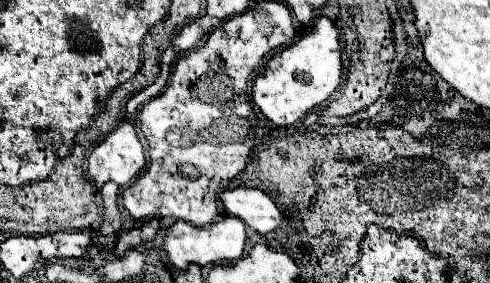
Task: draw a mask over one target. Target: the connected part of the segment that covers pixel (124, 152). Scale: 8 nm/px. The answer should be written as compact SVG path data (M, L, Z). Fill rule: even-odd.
M120 124L120 128L114 128L92 150L88 158L88 172L98 186L104 185L108 180L114 180L118 186L128 186L138 178L144 166L146 166L146 156L144 156L144 146L136 134L136 124Z

